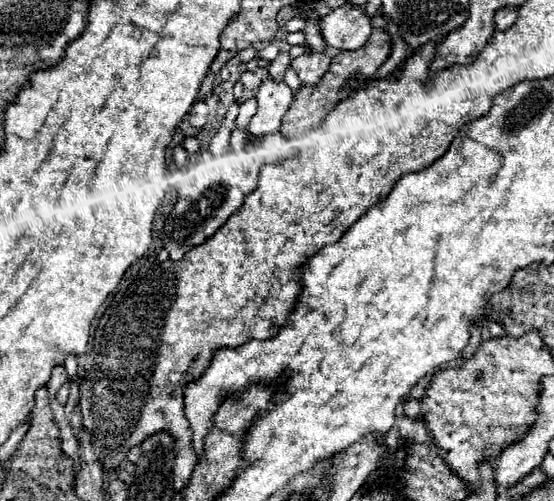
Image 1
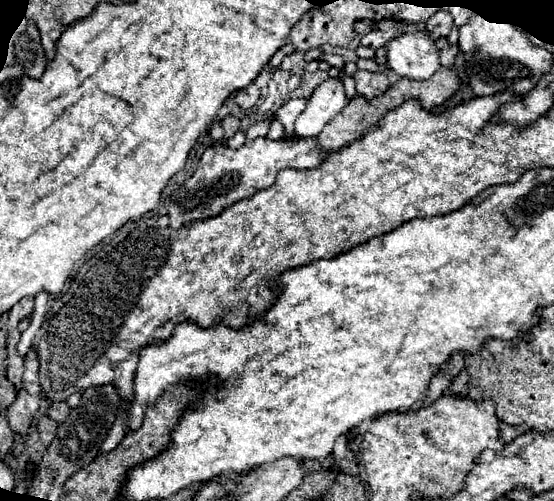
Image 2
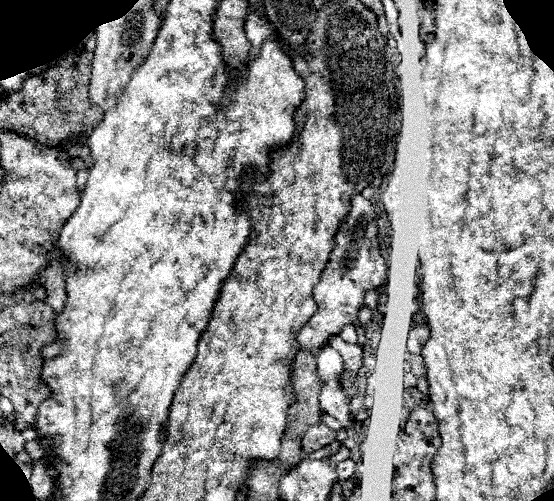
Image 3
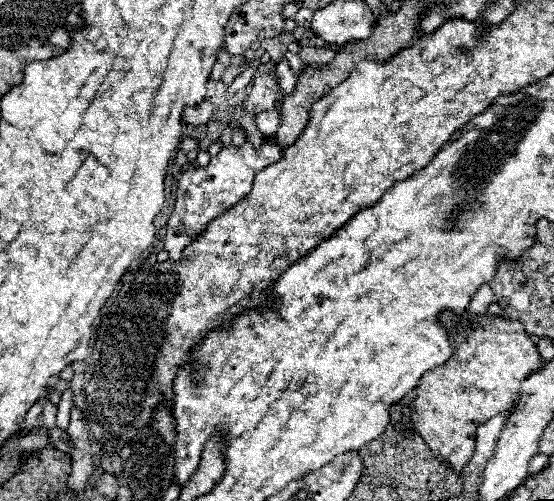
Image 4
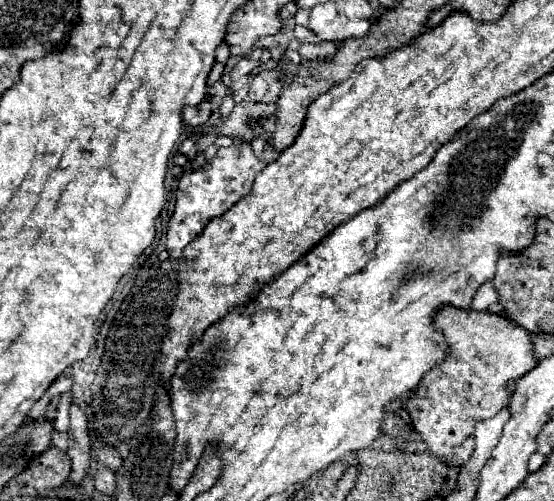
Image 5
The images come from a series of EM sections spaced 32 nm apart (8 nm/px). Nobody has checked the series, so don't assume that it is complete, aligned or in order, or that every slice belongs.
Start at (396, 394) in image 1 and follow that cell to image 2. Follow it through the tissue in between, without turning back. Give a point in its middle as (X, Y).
(343, 341)

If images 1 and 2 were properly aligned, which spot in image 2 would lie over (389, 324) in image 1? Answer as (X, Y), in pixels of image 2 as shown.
(356, 355)

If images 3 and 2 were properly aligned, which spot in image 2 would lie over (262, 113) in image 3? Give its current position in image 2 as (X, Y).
(187, 353)

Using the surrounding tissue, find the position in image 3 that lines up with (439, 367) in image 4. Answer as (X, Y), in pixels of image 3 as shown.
(67, 219)

